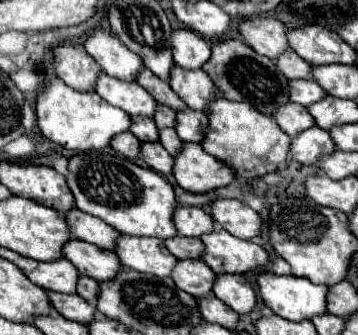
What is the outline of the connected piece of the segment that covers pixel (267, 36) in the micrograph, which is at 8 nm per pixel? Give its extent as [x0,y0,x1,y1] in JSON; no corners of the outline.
[237,17,287,57]

